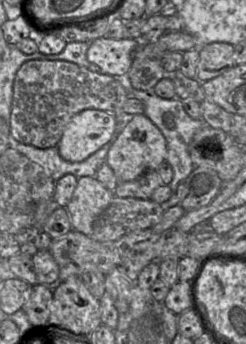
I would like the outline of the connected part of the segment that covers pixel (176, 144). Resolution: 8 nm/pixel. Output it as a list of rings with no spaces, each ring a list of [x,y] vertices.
[[[126,75],[125,77],[116,78],[121,79],[121,84],[124,86],[130,97],[137,98],[144,103],[145,108],[143,114],[155,124],[165,137],[167,143],[166,161],[173,169],[173,178],[169,183],[171,197],[161,204],[163,205],[163,210],[179,205],[187,193],[186,179],[194,169],[194,164],[189,152],[189,145],[194,135],[202,128],[204,123],[202,120],[191,118],[185,112],[181,99],[164,99],[157,96],[153,91],[136,90],[131,87]]]

